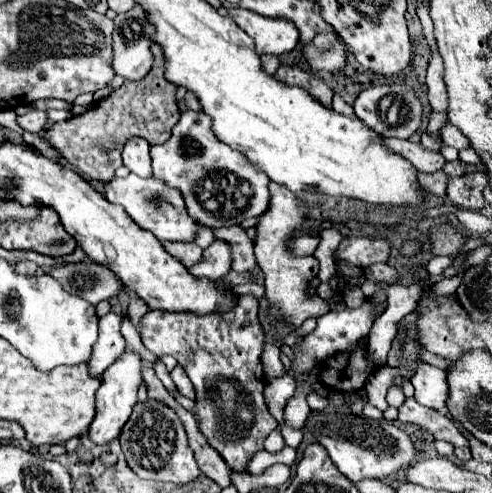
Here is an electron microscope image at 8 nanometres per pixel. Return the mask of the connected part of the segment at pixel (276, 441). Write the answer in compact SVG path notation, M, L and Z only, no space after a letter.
M275 429L275 431L267 437L267 451L269 451L269 453L279 453L283 447L285 447L283 435L281 435L279 429Z

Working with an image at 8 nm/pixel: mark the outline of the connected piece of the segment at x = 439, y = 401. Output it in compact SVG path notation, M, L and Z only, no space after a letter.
M411 359L415 365L415 373L411 377L411 383L415 387L415 399L417 403L431 407L431 409L445 409L447 401L447 373L439 367L433 367L421 359Z

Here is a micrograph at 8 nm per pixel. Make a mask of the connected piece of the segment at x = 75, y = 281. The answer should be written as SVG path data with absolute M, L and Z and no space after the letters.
M91 259L53 269L49 271L49 275L55 277L65 291L79 295L91 303L111 299L121 291L119 277L111 273L107 267L93 263Z

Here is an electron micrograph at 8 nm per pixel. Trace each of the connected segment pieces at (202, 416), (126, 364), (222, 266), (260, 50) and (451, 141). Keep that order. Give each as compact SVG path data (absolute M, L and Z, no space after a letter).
M241 295L237 307L225 315L211 313L199 317L195 313L149 311L137 327L149 351L159 357L171 355L185 369L197 391L195 415L199 429L233 471L245 471L249 457L263 449L265 437L277 427L277 419L269 413L263 399L265 375L261 353L265 333L263 329L259 331L257 311L257 299Z
M127 349L109 369L105 369L105 373L101 377L103 377L103 383L97 389L97 415L89 427L89 439L95 445L109 445L113 439L119 437L125 421L131 415L133 405L137 403L137 389L143 383L139 355L131 349Z
M215 239L205 251L203 251L203 259L193 265L189 271L195 277L207 277L211 281L217 281L221 277L225 277L231 271L231 245L227 241Z
M219 7L219 13L223 17L225 15L235 17L235 13L237 13L235 23L255 41L257 55L263 55L263 53L281 55L281 53L295 49L299 43L299 31L287 19L285 21L283 19L267 19L249 9L243 9L243 7L237 7L237 9Z
M449 121L443 123L443 127L441 127L441 137L443 137L443 143L445 143L445 145L455 147L457 151L469 147L469 141L463 137L463 133L461 133L455 125L451 125Z

